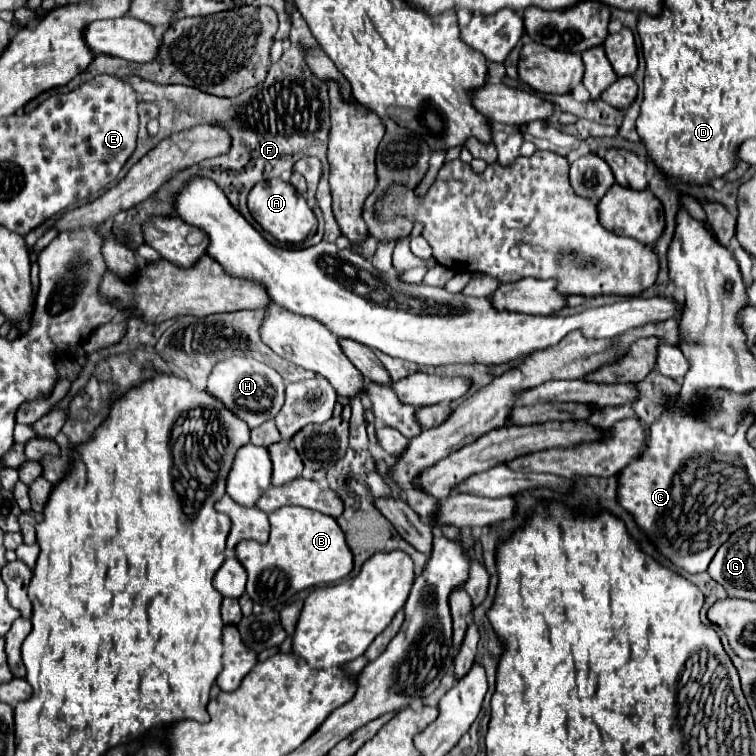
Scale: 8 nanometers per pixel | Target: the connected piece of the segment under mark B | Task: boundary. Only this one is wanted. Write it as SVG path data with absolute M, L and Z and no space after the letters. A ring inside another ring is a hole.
M283 506L269 514L269 522L271 536L267 544L239 542L235 548L235 556L249 574L247 594L263 608L279 612L297 592L317 584L337 582L353 570L353 554L335 518L301 506Z

